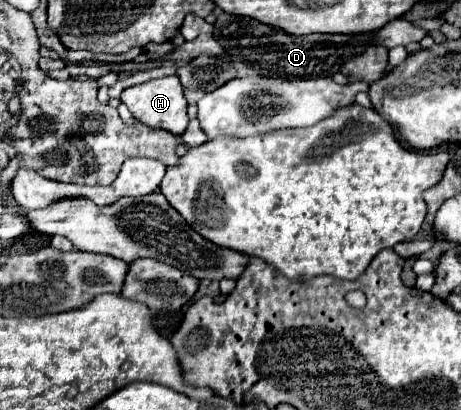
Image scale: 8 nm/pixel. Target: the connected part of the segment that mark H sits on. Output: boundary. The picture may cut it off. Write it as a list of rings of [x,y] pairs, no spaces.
[[[161,77],[161,79],[151,79],[141,85],[133,85],[121,93],[121,101],[129,107],[131,115],[139,119],[141,123],[157,129],[171,131],[175,135],[181,135],[183,129],[187,129],[187,103],[183,97],[183,87],[179,83],[179,77]]]

